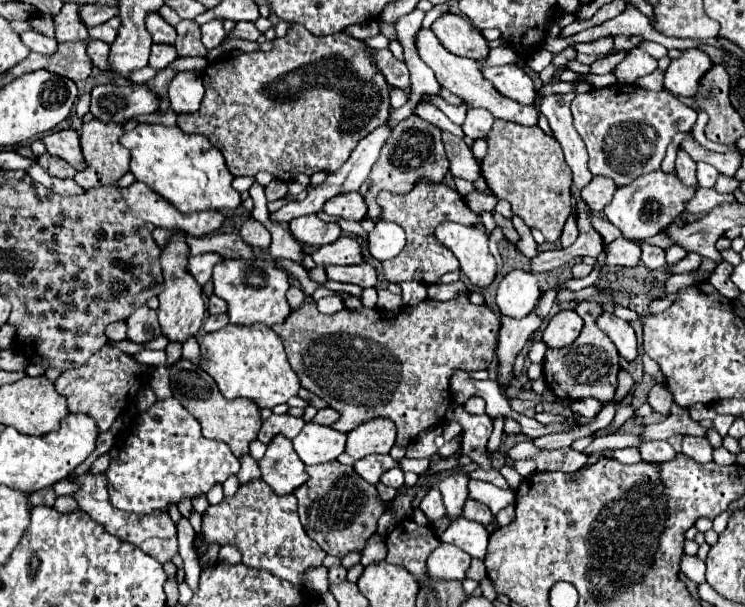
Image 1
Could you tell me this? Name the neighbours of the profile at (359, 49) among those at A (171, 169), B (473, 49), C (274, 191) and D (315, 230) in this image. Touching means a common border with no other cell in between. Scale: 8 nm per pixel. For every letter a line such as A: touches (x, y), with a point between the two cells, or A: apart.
A: touches (212, 144)
B: apart
C: touches (281, 179)
D: apart

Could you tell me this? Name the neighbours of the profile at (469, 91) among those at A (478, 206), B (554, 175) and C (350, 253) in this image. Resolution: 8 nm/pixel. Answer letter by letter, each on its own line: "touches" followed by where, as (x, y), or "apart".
A: apart
B: touches (515, 121)
C: apart

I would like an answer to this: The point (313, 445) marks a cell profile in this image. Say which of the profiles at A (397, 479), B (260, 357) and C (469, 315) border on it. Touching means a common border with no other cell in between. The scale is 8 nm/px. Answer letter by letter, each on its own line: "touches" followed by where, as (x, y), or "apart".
A: apart
B: apart
C: touches (338, 429)

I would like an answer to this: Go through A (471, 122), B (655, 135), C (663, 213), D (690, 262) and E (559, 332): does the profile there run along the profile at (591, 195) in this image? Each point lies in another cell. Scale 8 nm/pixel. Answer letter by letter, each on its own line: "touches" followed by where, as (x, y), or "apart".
A: apart
B: touches (607, 177)
C: touches (611, 198)
D: apart
E: apart

